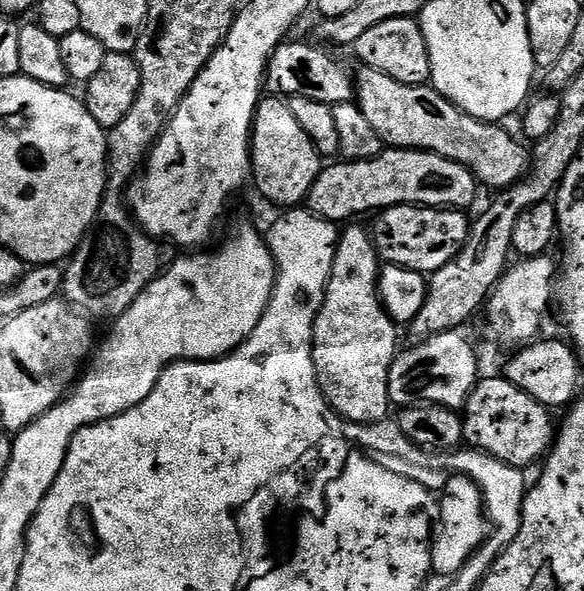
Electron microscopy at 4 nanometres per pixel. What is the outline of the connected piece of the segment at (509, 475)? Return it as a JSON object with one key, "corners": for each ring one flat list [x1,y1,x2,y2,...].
{"corners":[[469,447,462,448,460,451,446,452,442,456,445,457,442,461,437,458,440,456,429,451,422,452,420,456,422,463,430,465,433,469,442,465,447,471,446,474,470,477,481,492,481,500,485,503,485,516,491,522,491,532,480,549,476,549,469,557,473,560,473,573,481,573,485,565,493,565,499,554,513,542,513,536,517,534,521,526,521,502,527,492,527,484,525,485,524,479,521,478,522,470]]}

